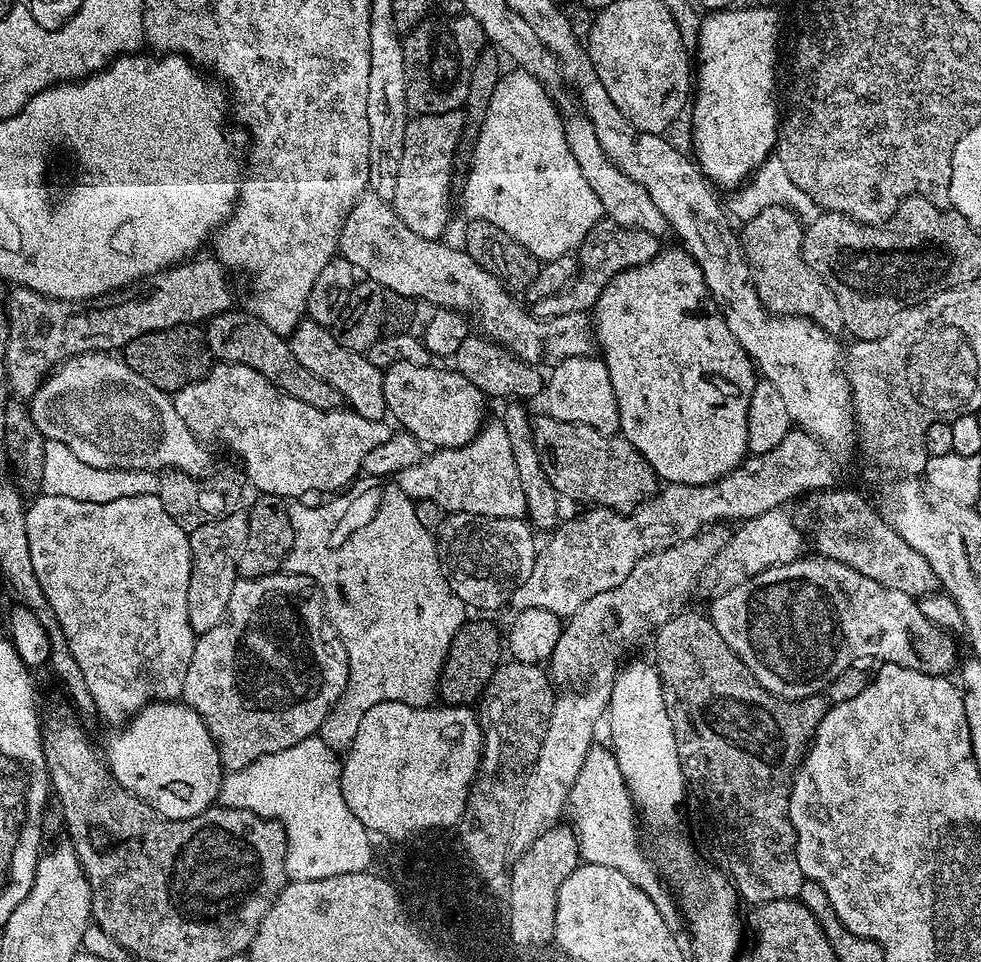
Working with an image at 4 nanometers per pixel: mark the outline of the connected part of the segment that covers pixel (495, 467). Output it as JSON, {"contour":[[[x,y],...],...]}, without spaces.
{"contour":[[[500,422],[485,423],[480,432],[466,446],[461,448],[441,448],[425,455],[414,466],[397,472],[394,482],[413,502],[429,500],[444,509],[445,513],[465,512],[490,518],[521,518],[527,510],[526,495],[523,494],[521,479],[518,478],[514,464],[513,451],[510,450],[509,435]]]}

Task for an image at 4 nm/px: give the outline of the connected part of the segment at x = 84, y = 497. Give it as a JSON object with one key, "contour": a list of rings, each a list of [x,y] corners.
{"contour":[[[50,440],[43,446],[45,448],[42,461],[40,461],[40,467],[43,470],[40,488],[47,496],[75,498],[84,502],[110,502],[120,497],[159,495],[160,479],[157,473],[126,471],[117,468],[102,470],[86,466],[62,442]]]}

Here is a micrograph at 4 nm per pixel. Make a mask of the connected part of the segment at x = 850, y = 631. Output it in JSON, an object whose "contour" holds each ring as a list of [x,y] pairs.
{"contour":[[[801,558],[789,564],[775,564],[774,567],[767,568],[765,572],[759,572],[757,576],[750,576],[747,580],[742,580],[738,584],[725,587],[723,589],[725,592],[712,604],[710,618],[714,622],[714,630],[718,630],[718,634],[722,634],[722,638],[730,646],[732,653],[748,667],[750,674],[754,674],[756,681],[771,696],[779,696],[781,700],[805,700],[807,696],[823,692],[847,668],[851,668],[857,662],[860,662],[856,660],[864,660],[867,656],[873,656],[876,662],[906,666],[910,670],[918,670],[922,674],[930,674],[931,676],[948,676],[951,673],[951,668],[953,671],[957,667],[956,644],[952,641],[955,639],[948,632],[941,631],[938,625],[935,625],[929,618],[926,618],[925,614],[922,614],[917,597],[902,594],[902,590],[890,590],[886,586],[874,582],[874,578],[866,578],[866,574],[858,574],[858,570],[854,570],[842,562],[834,562],[823,558],[815,559]]]}

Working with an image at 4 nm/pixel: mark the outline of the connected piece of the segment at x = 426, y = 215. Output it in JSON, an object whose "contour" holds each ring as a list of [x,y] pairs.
{"contour":[[[463,111],[416,116],[408,121],[398,186],[390,203],[398,218],[402,218],[414,234],[422,234],[422,238],[439,240],[448,228],[448,215],[452,212],[452,171],[456,168],[456,151],[463,140]]]}

